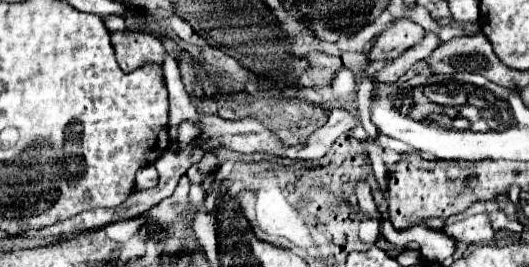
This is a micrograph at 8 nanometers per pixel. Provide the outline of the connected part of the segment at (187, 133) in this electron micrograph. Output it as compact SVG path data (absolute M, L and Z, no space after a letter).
M191 121L179 123L179 127L177 127L177 141L179 141L179 145L185 147L189 141L193 141L193 137L197 137L197 133L199 133L199 127L193 125Z

